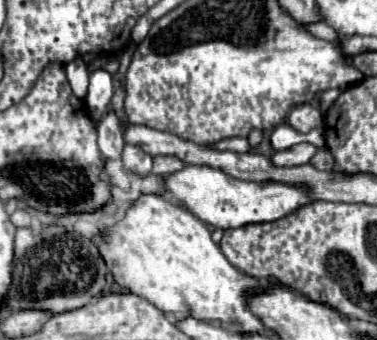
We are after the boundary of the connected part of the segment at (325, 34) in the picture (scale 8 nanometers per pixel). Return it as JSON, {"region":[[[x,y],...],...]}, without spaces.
{"region":[[[324,21],[322,23],[312,23],[312,25],[304,25],[304,29],[308,29],[312,35],[316,35],[320,39],[326,39],[330,43],[340,43],[340,35],[334,31],[334,27],[326,25]]]}

